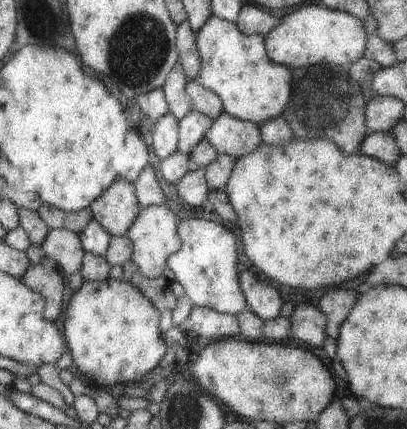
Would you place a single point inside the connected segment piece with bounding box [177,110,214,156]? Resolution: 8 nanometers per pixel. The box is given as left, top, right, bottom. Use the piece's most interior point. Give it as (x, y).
(193, 126)

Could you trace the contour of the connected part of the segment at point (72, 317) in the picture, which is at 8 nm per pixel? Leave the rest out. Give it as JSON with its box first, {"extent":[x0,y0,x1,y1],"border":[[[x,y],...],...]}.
{"extent":[62,279,166,387],"border":[[[124,279],[86,281],[73,292],[62,324],[74,364],[88,384],[104,387],[136,385],[166,354],[158,328],[160,312],[144,293]]]}

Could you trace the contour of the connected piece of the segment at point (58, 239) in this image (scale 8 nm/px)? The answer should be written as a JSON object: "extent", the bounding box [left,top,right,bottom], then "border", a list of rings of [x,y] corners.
{"extent":[41,229,86,279],"border":[[[49,229],[41,246],[45,259],[61,268],[67,279],[81,269],[86,250],[77,233],[70,229]]]}

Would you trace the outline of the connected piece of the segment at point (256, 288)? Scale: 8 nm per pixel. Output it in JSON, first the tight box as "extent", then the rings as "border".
{"extent":[240,270,282,320],"border":[[[242,270],[240,277],[248,308],[264,320],[276,318],[282,308],[282,298],[278,290],[274,290],[268,282],[260,280],[250,270]]]}

